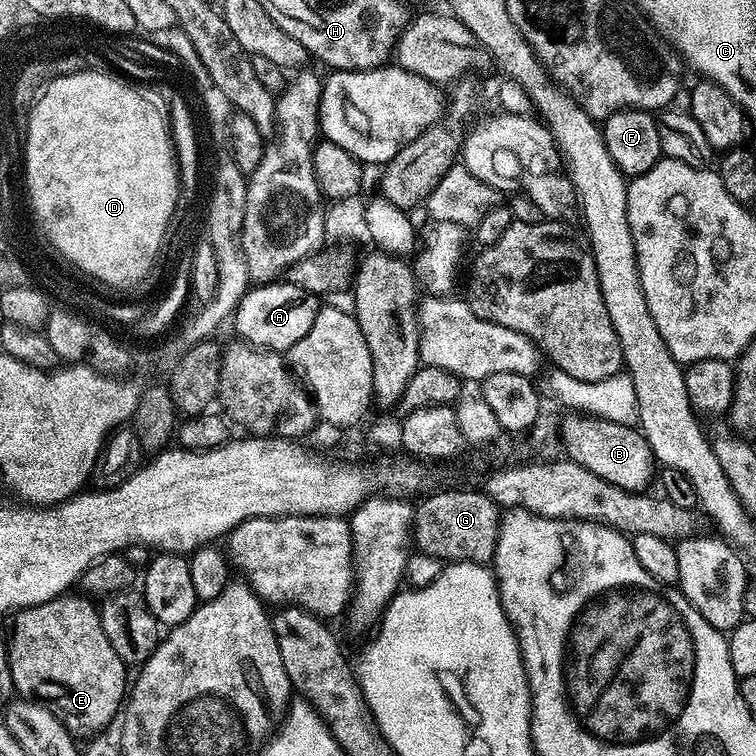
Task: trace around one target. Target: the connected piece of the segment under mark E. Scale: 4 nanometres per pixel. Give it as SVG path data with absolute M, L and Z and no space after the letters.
M72 595L15 613L12 633L6 637L8 665L12 687L23 699L46 705L69 732L88 738L103 733L104 727L121 715L126 700L126 665L114 654L114 646L102 630L99 607Z

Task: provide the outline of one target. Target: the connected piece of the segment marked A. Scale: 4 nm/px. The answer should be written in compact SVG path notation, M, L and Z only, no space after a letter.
M264 282L259 286L249 287L234 309L236 332L244 339L241 341L247 342L256 350L287 353L288 348L294 346L294 342L298 342L298 338L302 338L302 334L306 334L306 330L310 330L310 326L314 324L318 307L318 301L316 300L317 297L313 293L287 282Z

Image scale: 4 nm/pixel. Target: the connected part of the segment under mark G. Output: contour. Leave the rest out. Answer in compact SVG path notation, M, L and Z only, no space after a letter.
M449 488L442 492L433 492L425 495L424 500L419 505L418 503L414 508L414 544L417 549L426 554L430 554L434 558L445 562L451 562L453 564L482 564L485 566L491 565L496 559L496 547L498 546L498 540L500 538L500 521L502 519L501 509L497 504L490 499L490 497L482 490L476 490L476 492L468 492L464 488Z

